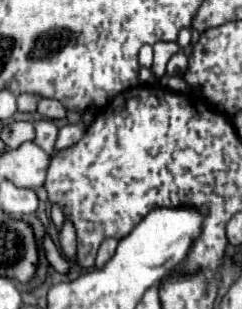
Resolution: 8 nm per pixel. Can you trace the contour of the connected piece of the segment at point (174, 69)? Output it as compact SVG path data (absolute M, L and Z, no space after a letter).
M181 51L175 53L175 55L169 59L169 63L167 63L167 75L183 75L185 65L187 65L185 53L181 53Z

